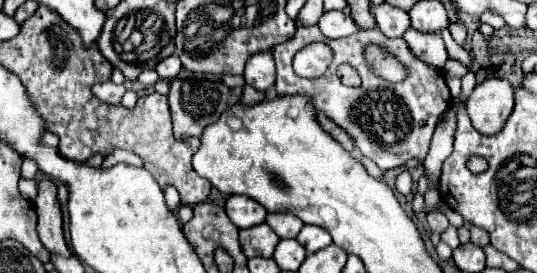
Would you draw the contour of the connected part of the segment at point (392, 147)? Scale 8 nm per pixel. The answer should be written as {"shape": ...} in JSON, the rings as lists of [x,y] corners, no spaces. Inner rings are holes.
{"shape":[[[300,26],[290,40],[272,48],[272,56],[274,56],[276,72],[278,72],[276,94],[278,96],[306,96],[316,110],[324,112],[326,116],[330,116],[330,120],[334,120],[334,124],[344,128],[352,136],[354,146],[364,156],[372,158],[380,170],[402,166],[410,158],[422,160],[422,156],[428,154],[430,138],[440,116],[452,102],[452,96],[442,72],[414,58],[404,38],[394,38],[394,40],[386,38],[382,36],[382,32],[378,32],[378,28],[358,30],[354,36],[328,40],[322,36],[318,26]],[[314,40],[320,40],[332,46],[334,62],[330,64],[326,74],[316,80],[300,78],[294,74],[294,70],[288,68],[288,62],[292,62],[294,52],[298,52],[304,44],[314,42]],[[366,44],[378,44],[380,48],[386,48],[386,52],[394,52],[394,56],[398,56],[398,60],[406,64],[406,72],[408,72],[406,80],[398,84],[386,84],[386,80],[378,80],[378,76],[374,76],[374,72],[366,68],[366,60],[362,60],[362,48],[366,48]],[[340,62],[354,62],[354,68],[360,72],[360,78],[362,78],[362,84],[358,88],[344,86],[340,82],[336,74],[336,68]]]}

